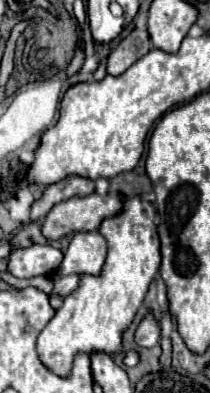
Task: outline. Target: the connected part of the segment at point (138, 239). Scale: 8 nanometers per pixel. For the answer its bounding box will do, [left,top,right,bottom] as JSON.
[36,197,160,377]

